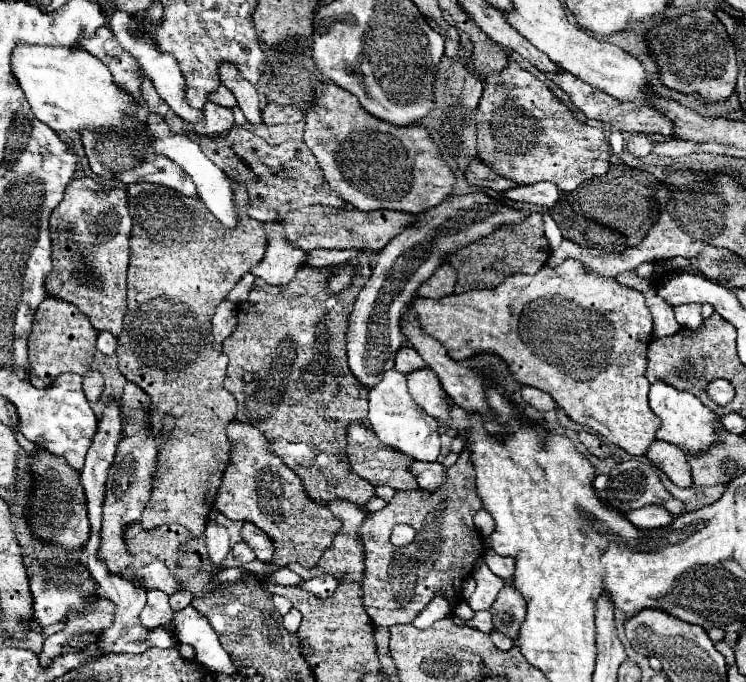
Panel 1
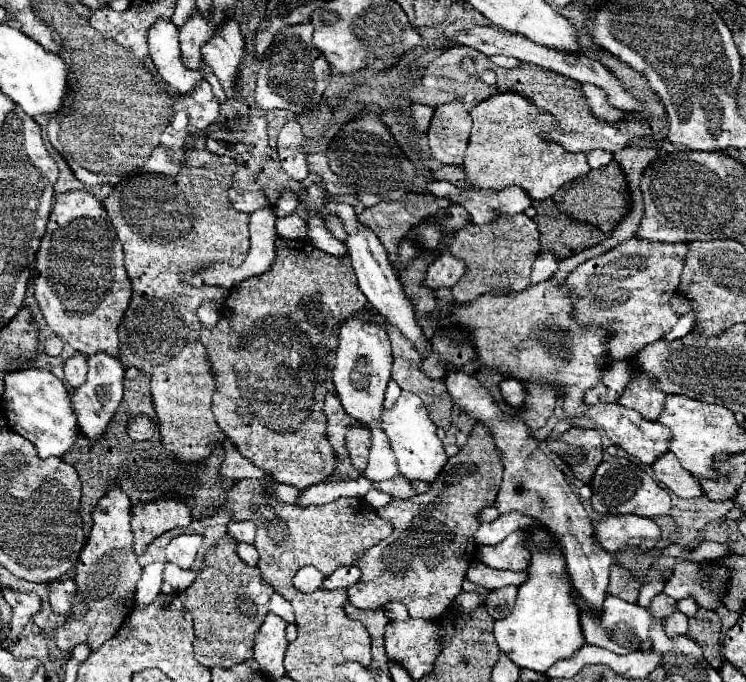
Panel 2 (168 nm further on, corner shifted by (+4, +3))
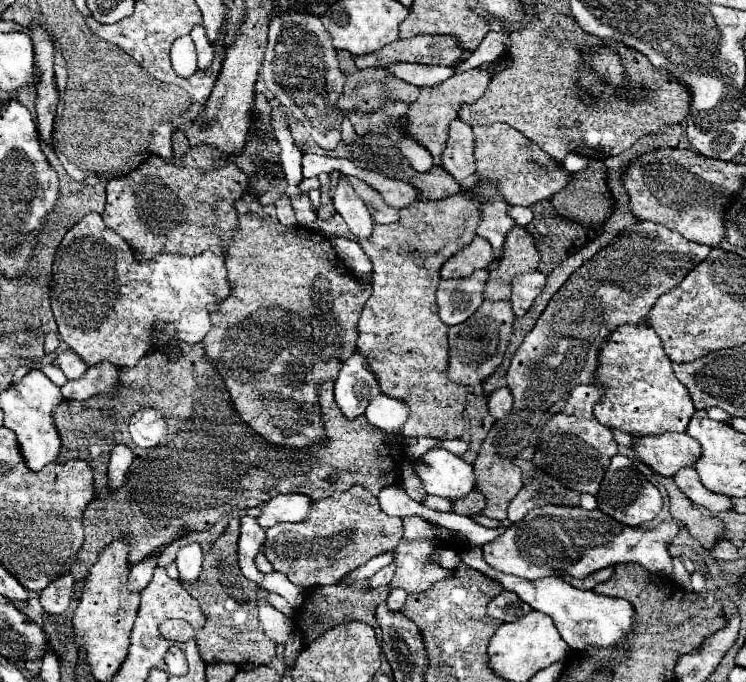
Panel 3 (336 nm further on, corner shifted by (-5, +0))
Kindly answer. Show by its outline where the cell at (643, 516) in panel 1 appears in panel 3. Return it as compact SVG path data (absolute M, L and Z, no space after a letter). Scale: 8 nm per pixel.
M544 505L532 509L522 521L514 525L516 527L510 527L496 541L482 547L486 563L504 573L512 573L524 579L570 573L572 577L582 579L598 569L632 561L652 573L666 577L672 575L672 557L668 553L668 545L678 533L676 523L660 523L656 529L640 529L622 525L600 509L586 511L578 505Z

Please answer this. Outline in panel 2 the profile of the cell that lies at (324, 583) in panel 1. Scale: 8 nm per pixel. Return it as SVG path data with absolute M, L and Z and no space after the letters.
M351 566L351 568L339 568L339 570L335 570L331 576L327 576L325 578L325 582L323 582L323 588L325 590L335 590L335 588L349 588L353 582L357 582L359 580L359 570L355 568L355 566Z

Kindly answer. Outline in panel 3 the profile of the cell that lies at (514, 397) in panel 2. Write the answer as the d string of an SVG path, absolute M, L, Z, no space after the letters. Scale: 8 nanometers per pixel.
M500 387L500 389L492 391L490 399L488 399L490 415L496 419L504 419L512 411L512 403L514 403L514 397L508 387Z

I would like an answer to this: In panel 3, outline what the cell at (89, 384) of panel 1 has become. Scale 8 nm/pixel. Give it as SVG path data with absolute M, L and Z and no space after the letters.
M72 349L62 351L62 353L58 355L58 363L60 363L62 373L64 373L68 379L80 379L80 377L86 373L86 369L88 369L88 365L84 363L84 359L82 359L78 353L74 353Z

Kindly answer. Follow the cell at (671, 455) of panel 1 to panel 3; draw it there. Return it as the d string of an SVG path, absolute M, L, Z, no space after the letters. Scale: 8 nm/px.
M682 467L676 475L674 475L674 481L678 485L678 489L694 503L694 505L702 505L714 513L718 511L728 511L730 509L730 499L726 495L718 495L710 489L706 489L700 479L698 479L698 473L694 467Z

